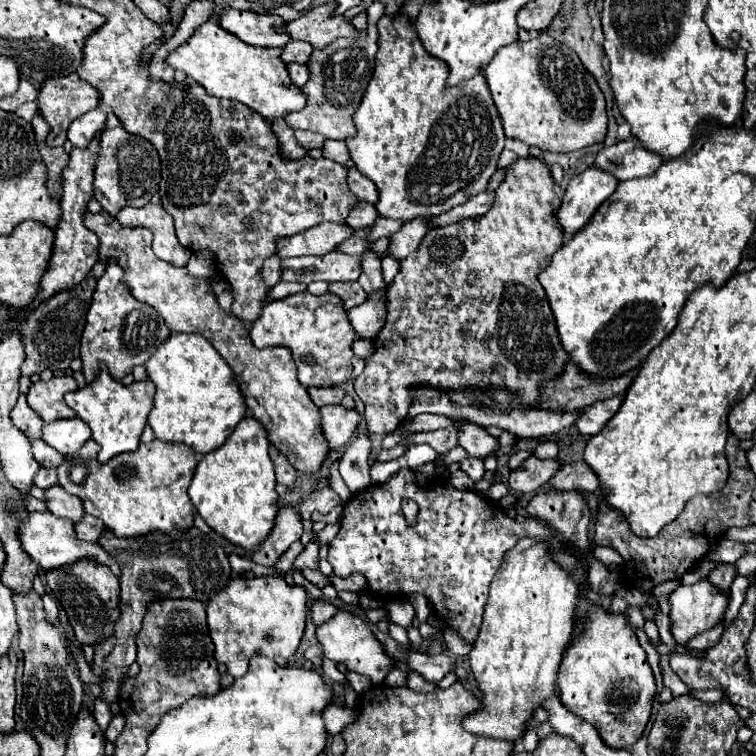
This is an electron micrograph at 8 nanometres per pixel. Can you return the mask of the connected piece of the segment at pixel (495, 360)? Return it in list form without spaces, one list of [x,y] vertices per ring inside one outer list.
[[[534,157],[518,159],[506,169],[506,179],[504,183],[496,189],[496,199],[492,209],[484,217],[470,217],[454,225],[444,225],[436,227],[424,237],[420,243],[420,249],[406,259],[400,261],[400,271],[394,277],[394,281],[386,289],[386,325],[378,333],[374,347],[376,351],[366,357],[366,369],[356,377],[354,381],[354,391],[366,405],[366,427],[370,433],[392,433],[400,427],[402,419],[408,415],[408,407],[412,403],[414,387],[432,387],[440,391],[462,391],[462,389],[508,389],[516,391],[516,397],[522,397],[522,403],[528,407],[536,407],[540,399],[540,383],[550,381],[558,377],[566,363],[568,363],[568,351],[560,345],[560,337],[556,333],[556,321],[552,315],[552,309],[548,305],[548,297],[544,293],[544,287],[538,281],[538,275],[550,265],[552,255],[564,245],[564,231],[560,225],[556,225],[556,209],[560,209],[560,197],[554,191],[554,179],[550,175],[550,169],[544,161],[538,161]]]

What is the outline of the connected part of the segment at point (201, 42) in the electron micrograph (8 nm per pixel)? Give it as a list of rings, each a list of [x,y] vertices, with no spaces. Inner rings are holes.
[[[206,21],[196,33],[168,55],[166,63],[174,69],[188,73],[196,83],[200,83],[210,95],[236,99],[248,105],[252,111],[260,113],[266,121],[286,117],[288,113],[300,111],[306,105],[306,95],[288,77],[286,63],[280,59],[280,49],[260,49],[236,39],[218,23]]]

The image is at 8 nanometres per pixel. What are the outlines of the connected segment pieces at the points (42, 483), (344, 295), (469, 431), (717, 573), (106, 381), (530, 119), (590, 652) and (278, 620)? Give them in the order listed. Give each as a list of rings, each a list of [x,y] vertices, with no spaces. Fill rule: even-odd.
[[[40,469],[38,475],[36,475],[36,479],[34,479],[34,483],[36,483],[36,487],[40,487],[40,489],[48,489],[48,487],[56,485],[56,483],[58,483],[56,471],[54,471],[54,469]]]
[[[332,283],[330,291],[344,301],[346,311],[352,309],[352,307],[356,307],[356,305],[360,305],[360,303],[364,303],[368,299],[368,295],[360,287],[360,283]]]
[[[476,423],[462,425],[462,429],[458,431],[458,443],[466,449],[468,457],[478,457],[478,459],[486,459],[500,449],[498,439],[488,435],[484,427]]]
[[[724,563],[724,565],[720,565],[718,569],[714,569],[708,579],[710,579],[718,589],[730,593],[730,585],[732,585],[734,577],[736,577],[736,567],[734,567],[732,563]]]
[[[102,367],[96,381],[88,383],[86,387],[66,393],[66,405],[76,411],[76,415],[86,421],[92,429],[92,439],[102,447],[98,453],[98,461],[106,463],[118,453],[136,451],[140,447],[140,435],[146,425],[146,417],[152,409],[152,395],[154,385],[152,381],[134,381],[132,385],[122,385],[120,381],[112,379],[110,373]]]
[[[542,31],[526,43],[514,41],[498,49],[496,57],[484,67],[484,75],[490,85],[498,113],[504,121],[506,137],[552,153],[572,153],[604,141],[608,127],[606,103],[594,75],[582,65],[580,57],[568,45],[556,41],[548,33]]]
[[[580,597],[576,619],[582,617],[588,621],[584,623],[584,633],[570,641],[560,665],[560,699],[572,713],[596,727],[608,747],[628,749],[642,737],[650,719],[652,699],[656,695],[652,669],[644,649],[638,645],[634,629],[622,613],[610,613]]]
[[[266,575],[228,581],[224,591],[212,597],[206,607],[210,637],[216,647],[216,661],[224,663],[232,677],[242,677],[252,655],[262,653],[264,657],[292,657],[306,627],[306,603],[306,589],[300,585],[288,585],[284,577]]]

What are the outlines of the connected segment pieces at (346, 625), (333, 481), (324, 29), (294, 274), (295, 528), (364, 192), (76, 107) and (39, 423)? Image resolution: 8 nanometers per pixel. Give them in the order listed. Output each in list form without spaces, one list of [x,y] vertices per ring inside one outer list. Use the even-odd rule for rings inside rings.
[[[340,611],[336,617],[326,621],[324,625],[320,625],[316,629],[316,637],[328,659],[346,665],[354,673],[366,675],[374,685],[380,685],[384,681],[384,677],[388,675],[388,671],[394,669],[394,659],[386,655],[384,645],[374,637],[368,623],[350,611]]]
[[[339,461],[335,462],[330,467],[330,487],[339,495],[342,504],[344,505],[351,499],[353,494],[346,486],[338,471],[338,463]]]
[[[336,3],[310,9],[308,13],[304,13],[304,17],[286,23],[284,33],[288,33],[292,39],[308,41],[316,49],[324,49],[340,37],[356,39],[358,31],[354,29],[352,21],[342,15],[334,15],[334,7]]]
[[[328,253],[320,257],[292,257],[282,259],[282,279],[284,281],[298,281],[298,283],[312,283],[312,281],[358,281],[362,257],[360,255],[346,255],[346,253]]]
[[[294,507],[280,509],[272,533],[264,539],[264,543],[250,555],[250,559],[258,565],[272,567],[278,557],[302,537],[302,519]]]
[[[352,167],[350,173],[348,173],[348,185],[350,185],[350,191],[352,191],[360,201],[368,201],[368,203],[376,205],[376,197],[378,197],[376,185],[374,185],[368,177],[364,177],[356,167]]]
[[[70,73],[66,77],[56,77],[56,79],[48,79],[44,83],[44,87],[40,89],[40,95],[38,95],[38,109],[40,113],[44,115],[44,119],[50,123],[50,135],[48,135],[48,145],[50,147],[60,147],[66,143],[66,133],[68,133],[68,127],[70,123],[92,111],[94,107],[98,107],[98,101],[100,101],[100,93],[96,87],[92,87],[88,81],[80,79],[78,73]]]
[[[24,395],[18,397],[18,403],[16,403],[16,407],[12,409],[10,417],[12,417],[12,423],[26,433],[26,437],[30,437],[30,439],[40,439],[44,421],[38,417],[36,411],[32,411],[32,409],[28,407]]]

